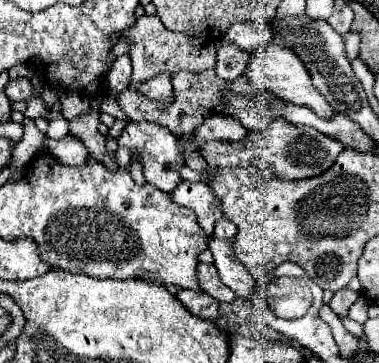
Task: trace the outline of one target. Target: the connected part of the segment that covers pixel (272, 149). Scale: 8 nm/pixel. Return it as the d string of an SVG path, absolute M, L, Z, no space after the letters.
M276 119L270 123L266 131L248 131L248 137L240 143L206 143L206 151L202 157L206 159L210 169L216 167L268 167L278 179L298 181L316 177L334 165L336 155L342 151L342 143L314 131L312 127L290 127L284 119Z

